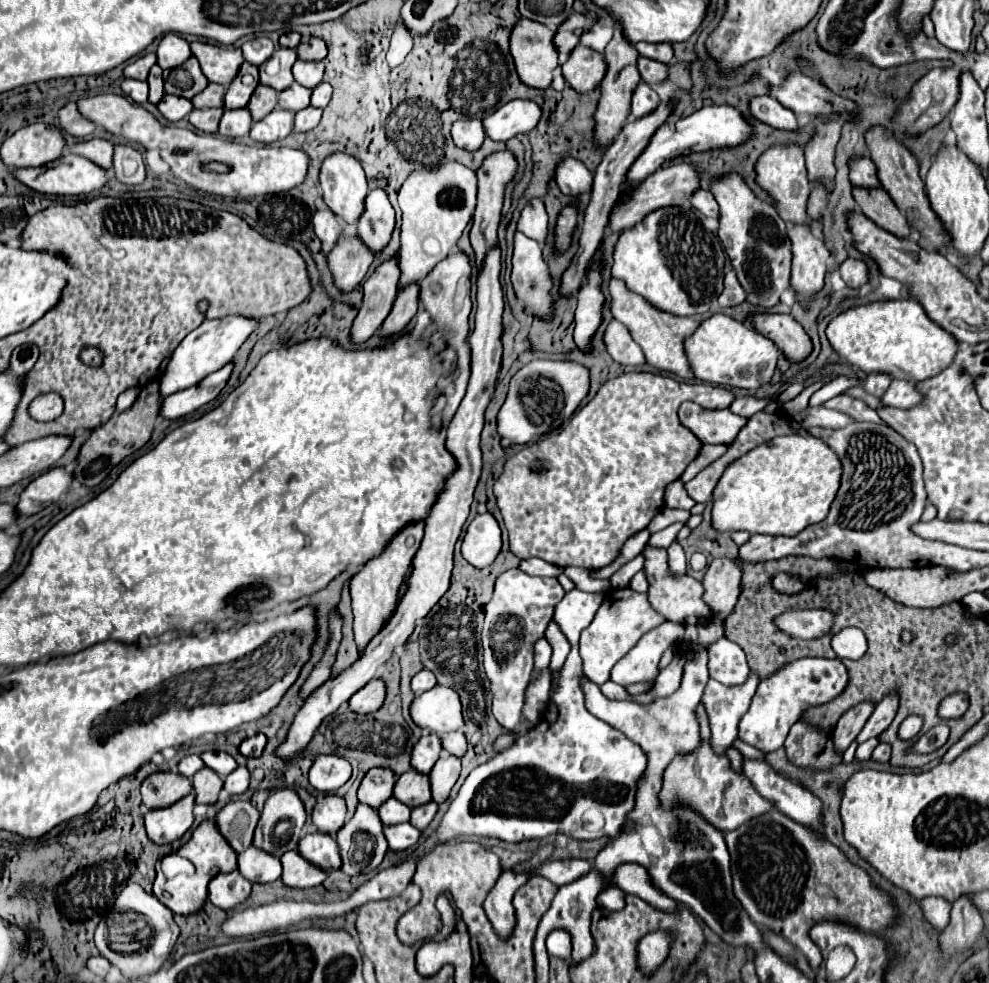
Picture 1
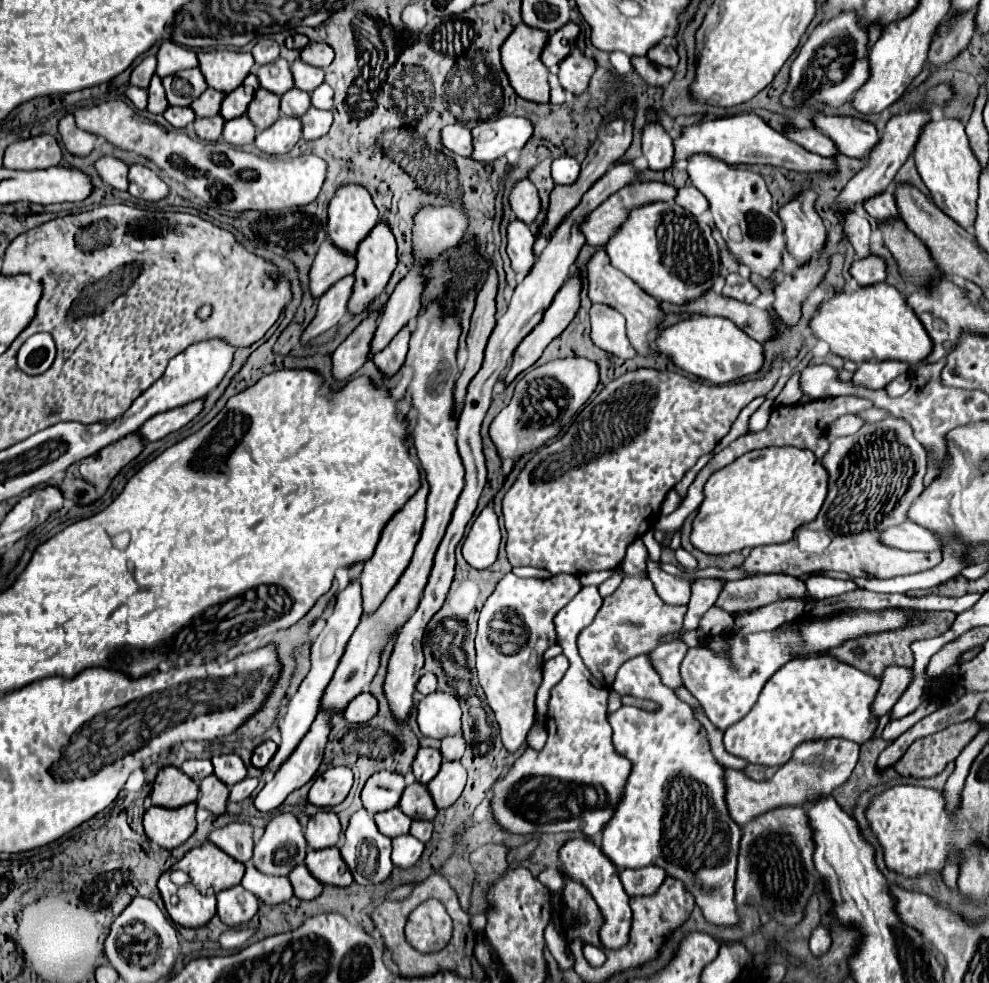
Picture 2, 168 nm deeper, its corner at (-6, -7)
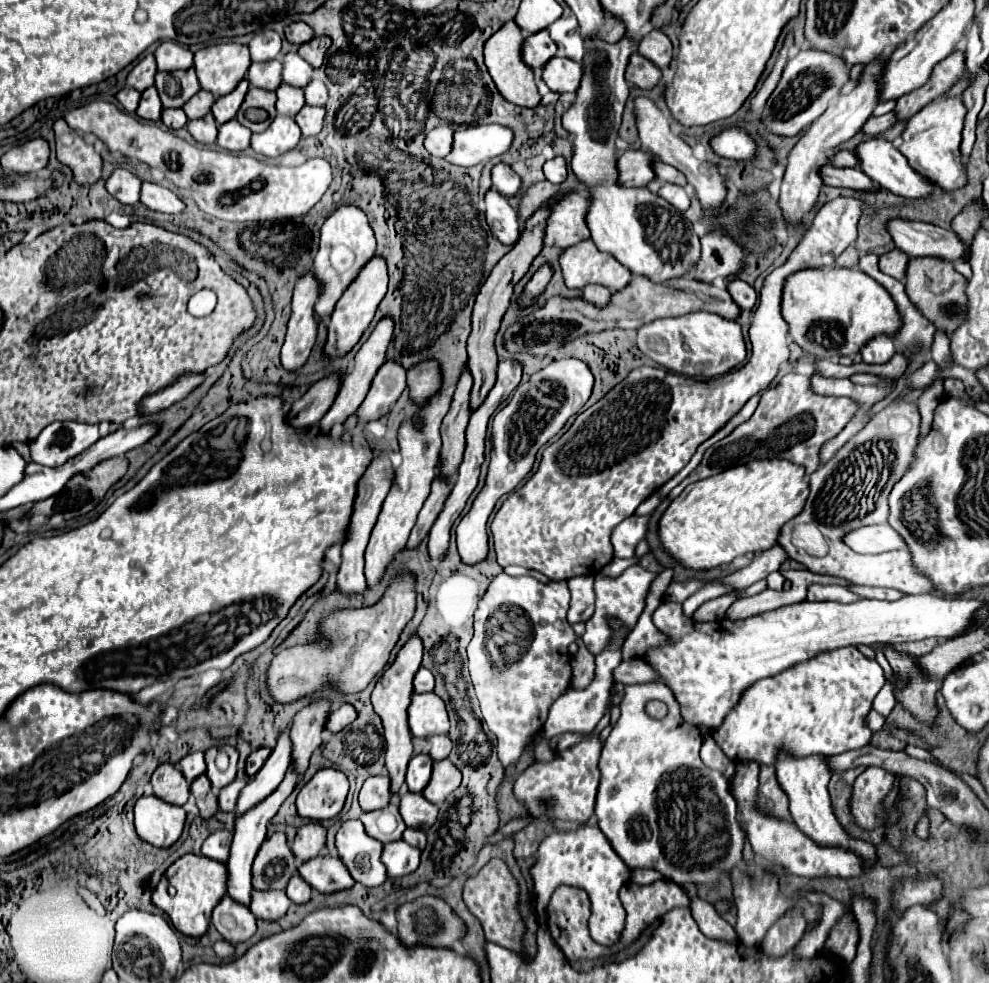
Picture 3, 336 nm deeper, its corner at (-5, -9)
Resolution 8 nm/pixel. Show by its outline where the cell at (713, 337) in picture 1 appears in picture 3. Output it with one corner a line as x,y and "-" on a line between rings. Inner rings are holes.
691,312
679,318
661,318
641,326
637,330
637,346
645,356
671,372
707,380
731,372
747,358
741,326
711,312

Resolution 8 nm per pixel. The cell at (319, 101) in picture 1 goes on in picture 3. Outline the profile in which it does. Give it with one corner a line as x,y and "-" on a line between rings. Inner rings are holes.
313,78
305,88
305,100
309,106
325,106
327,102
327,88
321,80

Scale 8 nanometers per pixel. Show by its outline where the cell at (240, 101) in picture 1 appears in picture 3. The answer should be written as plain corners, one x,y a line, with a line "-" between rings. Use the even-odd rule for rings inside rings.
241,80
233,92
229,92
229,94
225,94
225,96
221,96
221,98
215,100
215,104
213,104
213,116
215,116
215,120
219,124
225,124
231,118
235,118
239,106
241,106
245,94
247,94
247,90
249,90
249,82

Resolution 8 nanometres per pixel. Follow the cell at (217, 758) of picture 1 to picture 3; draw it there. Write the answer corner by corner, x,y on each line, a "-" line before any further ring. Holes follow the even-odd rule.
225,746
223,748
225,752
227,752
227,756
229,756
229,766
227,766
227,770
219,770
217,766
215,766
215,758
217,758
217,748
211,748
211,750
207,750
205,752
205,760
207,760
207,778
211,780
211,786
213,786
213,790
215,792
219,792
221,788
225,788
227,784
231,784
233,780
235,780
235,774
237,774
237,760
239,760
239,754
237,754
237,750
235,748
231,748
231,746

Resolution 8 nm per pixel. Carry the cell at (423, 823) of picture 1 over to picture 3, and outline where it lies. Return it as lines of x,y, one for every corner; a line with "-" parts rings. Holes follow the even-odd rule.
407,828
407,830
403,832
403,840
405,840
407,844
419,848
419,850
423,850
425,844
427,844
425,830
421,830
421,828

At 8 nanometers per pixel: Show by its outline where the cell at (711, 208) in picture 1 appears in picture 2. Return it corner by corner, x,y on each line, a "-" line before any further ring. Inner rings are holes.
694,186
678,188
674,202
676,202
678,206
682,206
684,210
688,210
690,214
694,214
694,216
700,216
700,214
704,214
704,212
708,210
708,208
706,208
706,198
704,198

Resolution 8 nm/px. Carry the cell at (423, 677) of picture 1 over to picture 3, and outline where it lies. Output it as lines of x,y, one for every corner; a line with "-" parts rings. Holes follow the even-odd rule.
419,668
419,672
417,672
417,676
415,676
415,680
413,680
413,688
415,688
415,692
417,694
421,694
421,692
433,692
433,674
427,670
427,668

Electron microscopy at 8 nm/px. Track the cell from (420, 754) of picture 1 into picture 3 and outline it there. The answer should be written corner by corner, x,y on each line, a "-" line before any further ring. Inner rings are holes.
417,754
411,758
407,768
407,786
411,792
423,792
431,778
431,766
433,760
429,758
429,754

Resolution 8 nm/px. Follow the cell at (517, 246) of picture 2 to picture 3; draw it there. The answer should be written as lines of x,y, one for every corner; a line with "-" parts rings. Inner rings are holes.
489,190
485,196
485,206
487,206
487,224
491,232
501,240
505,246
513,246
519,240
519,222
517,222
517,212
511,208
511,204
497,192

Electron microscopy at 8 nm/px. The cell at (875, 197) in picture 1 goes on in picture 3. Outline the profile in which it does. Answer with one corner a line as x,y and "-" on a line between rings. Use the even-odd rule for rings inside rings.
909,258
909,268
905,272
905,292
911,302
921,310
921,314
935,324
935,328
947,330
951,334
957,324
961,324
967,314
967,296
965,296
965,278
953,268
953,262
943,258

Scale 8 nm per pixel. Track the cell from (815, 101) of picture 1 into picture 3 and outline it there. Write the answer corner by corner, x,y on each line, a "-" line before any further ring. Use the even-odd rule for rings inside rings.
881,136
861,142
853,152
859,156
859,168
871,180
875,180
877,184
881,184
883,188
891,190
897,196
903,196
903,198
921,198
921,196
927,196
927,194
935,192
935,186
925,182
917,172
913,172
913,168
909,166
907,158
889,140
885,140

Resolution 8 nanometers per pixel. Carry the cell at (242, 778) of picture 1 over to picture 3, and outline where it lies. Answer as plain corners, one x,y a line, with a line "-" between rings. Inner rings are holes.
235,780
235,782
231,782
231,786
225,786
219,792
219,808
225,812
233,812
237,798
239,798
241,790
245,788
245,784
247,784
247,780

